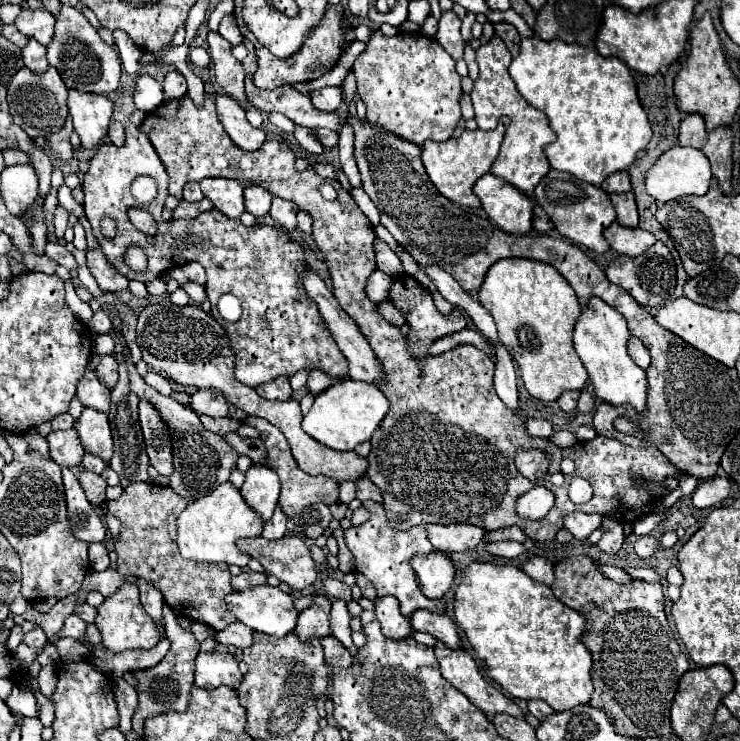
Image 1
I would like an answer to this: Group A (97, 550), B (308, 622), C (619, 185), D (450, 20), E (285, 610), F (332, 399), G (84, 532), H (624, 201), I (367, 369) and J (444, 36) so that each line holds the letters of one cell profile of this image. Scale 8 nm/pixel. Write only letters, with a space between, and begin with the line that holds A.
A
B
C
D J
E
F
G
H
I

